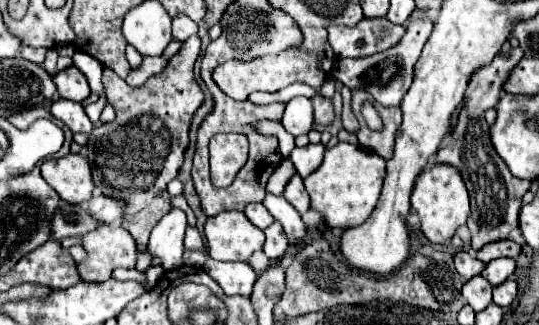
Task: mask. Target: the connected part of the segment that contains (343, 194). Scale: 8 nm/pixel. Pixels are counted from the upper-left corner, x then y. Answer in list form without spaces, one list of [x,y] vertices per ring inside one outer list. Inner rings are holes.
[[[309,143],[307,147],[293,149],[289,159],[293,161],[297,173],[303,179],[307,177],[305,189],[311,197],[311,209],[319,211],[325,217],[329,227],[347,229],[347,227],[361,225],[369,217],[369,213],[373,211],[379,199],[381,185],[385,179],[385,159],[383,157],[363,147],[351,145],[351,143],[337,143],[335,147],[327,151],[323,143],[317,143],[317,145]],[[323,153],[325,153],[325,159],[323,159]]]

